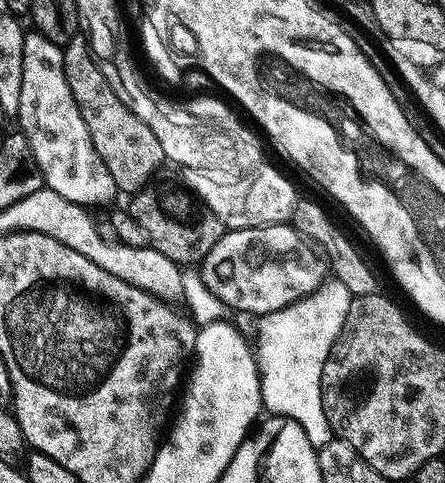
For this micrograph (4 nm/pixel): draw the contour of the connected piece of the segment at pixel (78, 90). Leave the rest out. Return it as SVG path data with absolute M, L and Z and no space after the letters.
M77 34L63 48L63 69L65 82L69 82L69 90L73 90L73 102L77 102L77 110L81 110L81 118L85 118L85 126L89 129L89 138L93 138L93 150L101 154L101 162L105 162L105 170L113 174L113 182L120 193L134 194L140 192L146 184L152 183L155 171L165 164L165 157L153 130L141 122L117 98L115 89L105 78L100 61L91 55L91 45L83 34Z

